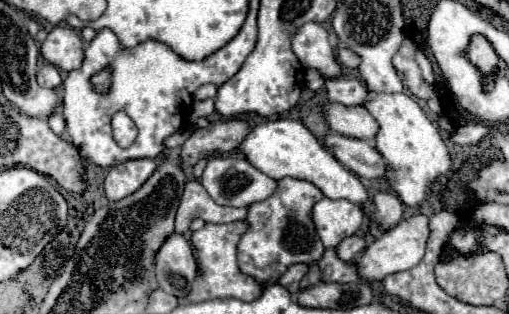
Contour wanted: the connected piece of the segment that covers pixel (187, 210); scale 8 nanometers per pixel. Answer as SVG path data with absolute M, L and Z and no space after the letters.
M192 179L186 183L184 195L180 199L180 207L176 211L176 233L186 233L192 219L200 217L206 223L232 223L244 219L248 215L248 207L222 207L210 199L200 181Z

